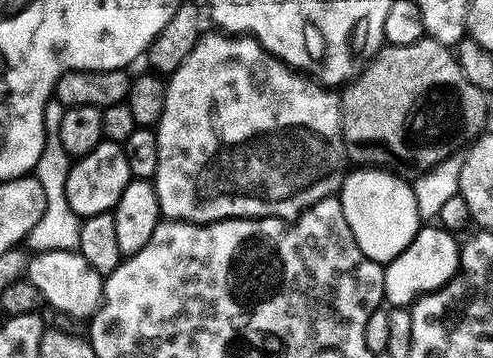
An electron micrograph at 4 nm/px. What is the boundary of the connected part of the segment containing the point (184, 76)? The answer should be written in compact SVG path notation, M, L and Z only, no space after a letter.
M224 32L202 33L191 48L191 56L179 64L174 74L168 75L165 88L163 116L156 124L159 140L159 168L155 185L162 215L174 222L218 222L224 218L284 218L292 220L311 204L332 198L340 191L347 166L347 143L341 137L341 96L336 89L321 85L302 71L281 62L271 52L264 50L256 38Z

